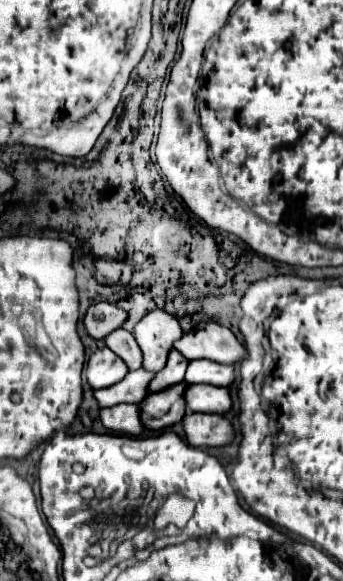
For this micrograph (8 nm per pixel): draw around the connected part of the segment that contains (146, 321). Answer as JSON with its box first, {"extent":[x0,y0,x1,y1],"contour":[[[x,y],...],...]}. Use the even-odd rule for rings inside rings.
{"extent":[134,310,182,372],"contour":[[[154,310],[148,312],[134,330],[134,338],[144,354],[144,370],[156,372],[164,368],[164,362],[168,360],[168,350],[172,350],[172,342],[182,338],[180,322],[164,312]]]}

